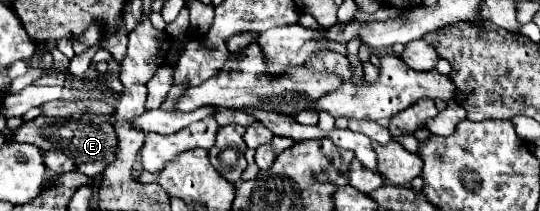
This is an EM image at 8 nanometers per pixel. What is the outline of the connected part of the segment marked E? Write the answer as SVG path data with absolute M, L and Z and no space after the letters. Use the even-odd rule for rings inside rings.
M40 115L32 121L26 121L18 131L18 141L38 145L40 149L60 149L70 159L76 161L78 171L82 171L88 177L98 177L102 171L116 161L116 149L118 149L118 137L114 133L112 123L96 123L92 117L84 115L70 115L70 117L48 117Z

